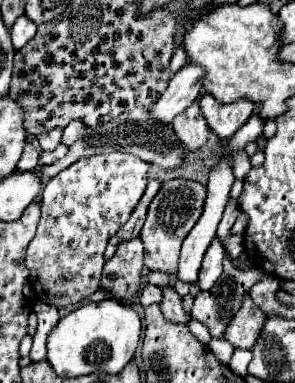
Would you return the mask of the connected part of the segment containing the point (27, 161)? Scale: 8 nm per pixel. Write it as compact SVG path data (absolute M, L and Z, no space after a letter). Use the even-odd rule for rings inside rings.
M27 141L25 143L25 151L19 159L19 167L37 167L39 165L39 151Z

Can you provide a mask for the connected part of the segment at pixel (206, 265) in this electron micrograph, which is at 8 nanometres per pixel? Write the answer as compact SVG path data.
M219 237L213 239L213 243L209 245L205 257L203 257L203 265L201 265L201 271L199 271L199 287L205 291L205 289L211 289L213 283L221 277L223 273L223 245L219 241Z

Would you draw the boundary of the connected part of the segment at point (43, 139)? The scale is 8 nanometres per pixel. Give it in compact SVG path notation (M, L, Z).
M55 129L55 131L49 131L49 133L45 133L45 135L39 135L41 149L43 149L43 151L55 151L55 149L61 145L61 135L63 135L61 129Z

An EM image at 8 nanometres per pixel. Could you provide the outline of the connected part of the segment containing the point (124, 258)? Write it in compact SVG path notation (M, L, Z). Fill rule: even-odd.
M141 239L125 241L117 253L105 263L101 289L107 295L117 295L119 301L131 303L143 283L143 245Z

